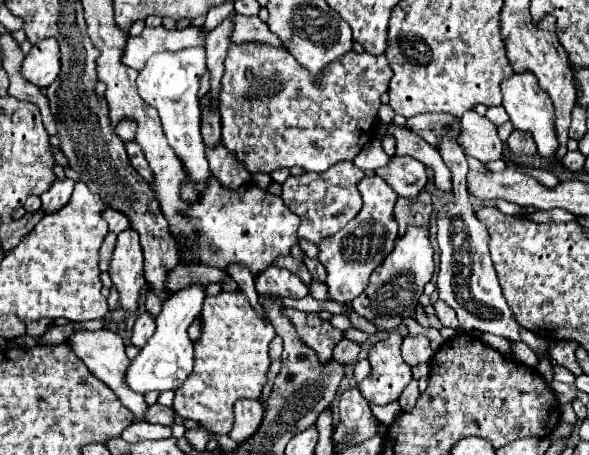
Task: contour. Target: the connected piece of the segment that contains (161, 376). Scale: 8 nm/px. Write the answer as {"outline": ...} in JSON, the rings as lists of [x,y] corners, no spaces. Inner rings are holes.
{"outline":[[[191,283],[187,289],[179,289],[165,299],[163,311],[157,317],[155,335],[147,341],[147,345],[127,367],[125,381],[129,389],[133,389],[135,393],[177,389],[177,361],[193,361],[193,341],[189,339],[187,329],[193,323],[193,319],[199,317],[203,309],[203,299],[205,299],[205,287],[201,283]]]}

